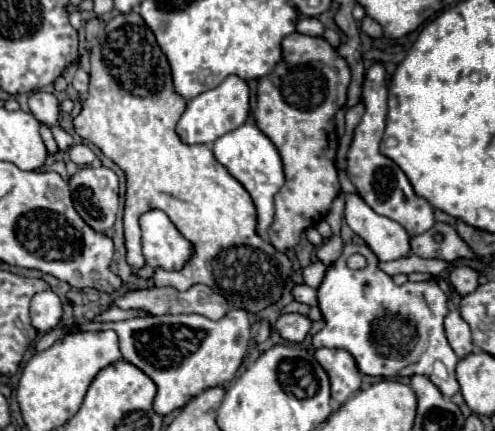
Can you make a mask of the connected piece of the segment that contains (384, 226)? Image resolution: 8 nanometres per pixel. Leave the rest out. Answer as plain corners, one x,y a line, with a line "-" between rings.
346,195
344,217
348,227
366,241
380,261
394,261
410,253
410,235
404,227
374,213
360,195

